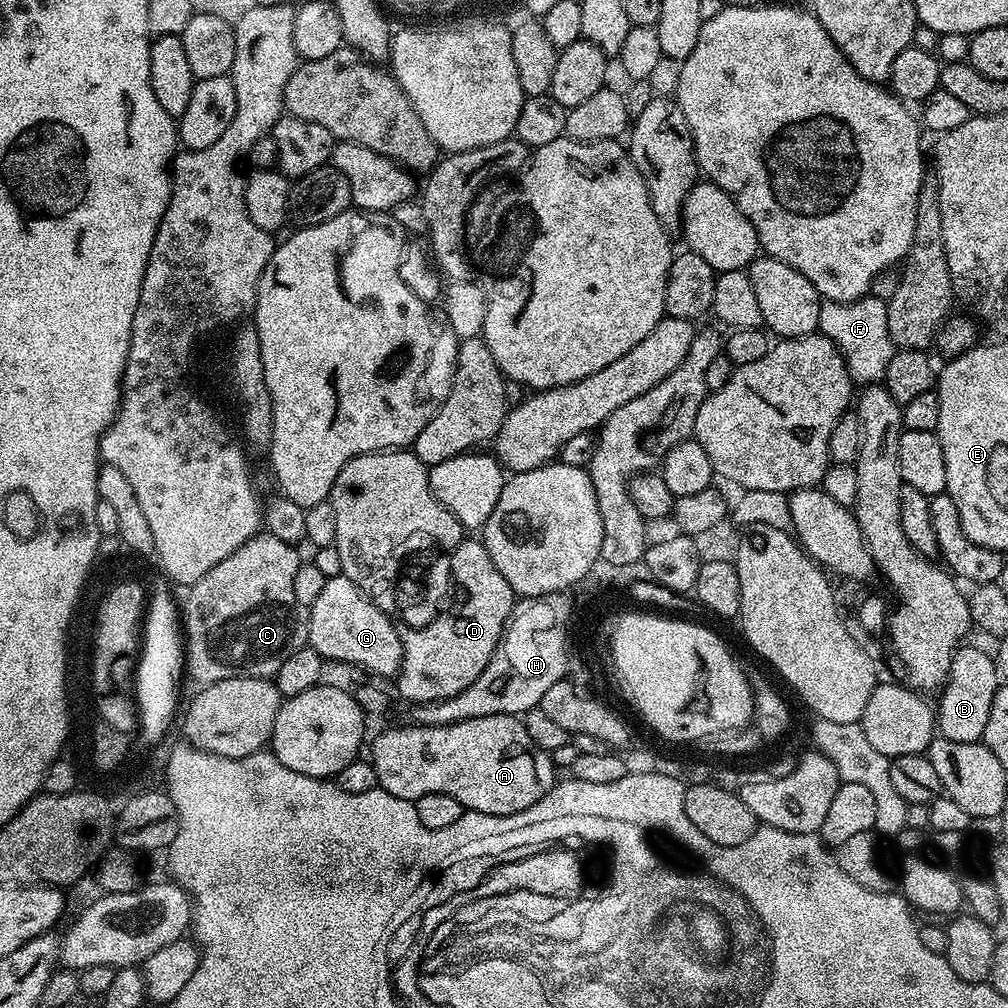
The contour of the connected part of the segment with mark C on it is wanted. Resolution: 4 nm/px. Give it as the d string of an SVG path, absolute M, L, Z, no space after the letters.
M267 530L261 531L242 546L238 546L238 550L234 550L234 554L230 554L230 558L222 558L222 562L214 565L199 582L187 589L188 597L185 598L184 604L182 600L182 636L186 641L186 672L188 676L190 674L197 680L197 685L222 682L226 678L235 676L275 677L278 666L282 666L282 662L286 662L286 658L290 658L290 654L294 654L294 650L308 644L308 618L305 609L298 602L298 598L294 598L294 574L298 574L302 563L302 557L296 551L298 551L297 545L289 544L283 535L273 534Z

